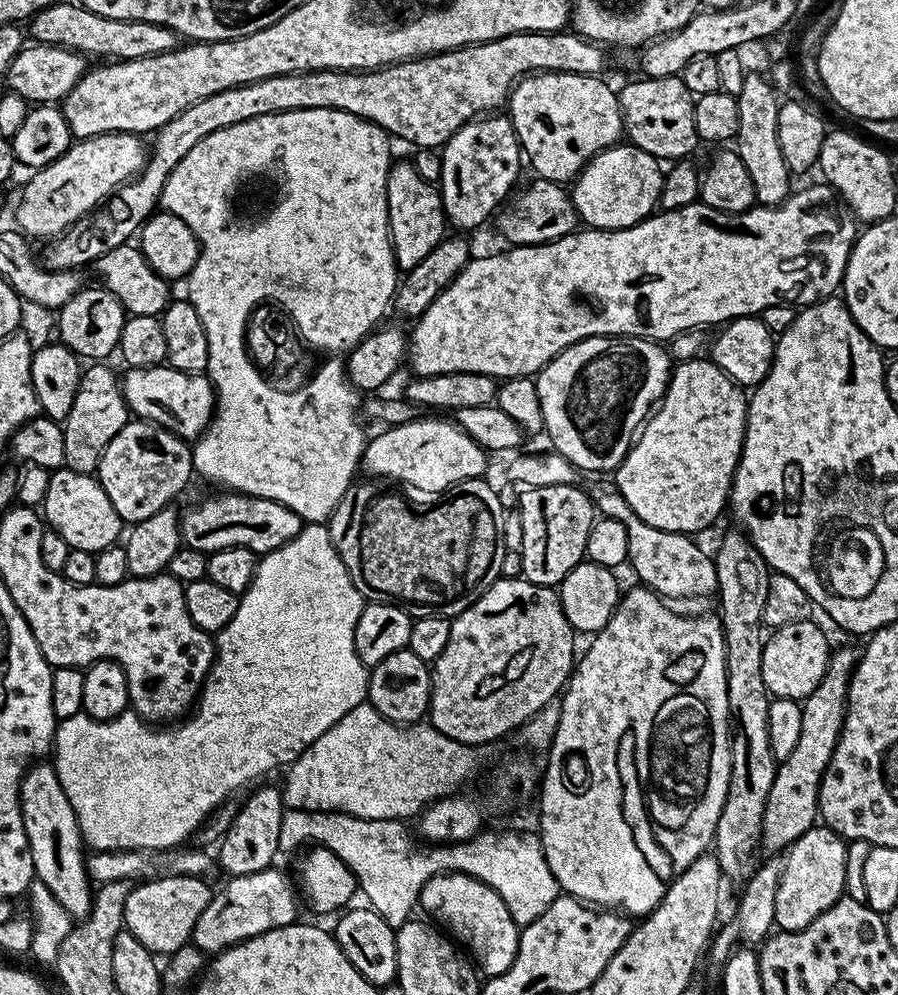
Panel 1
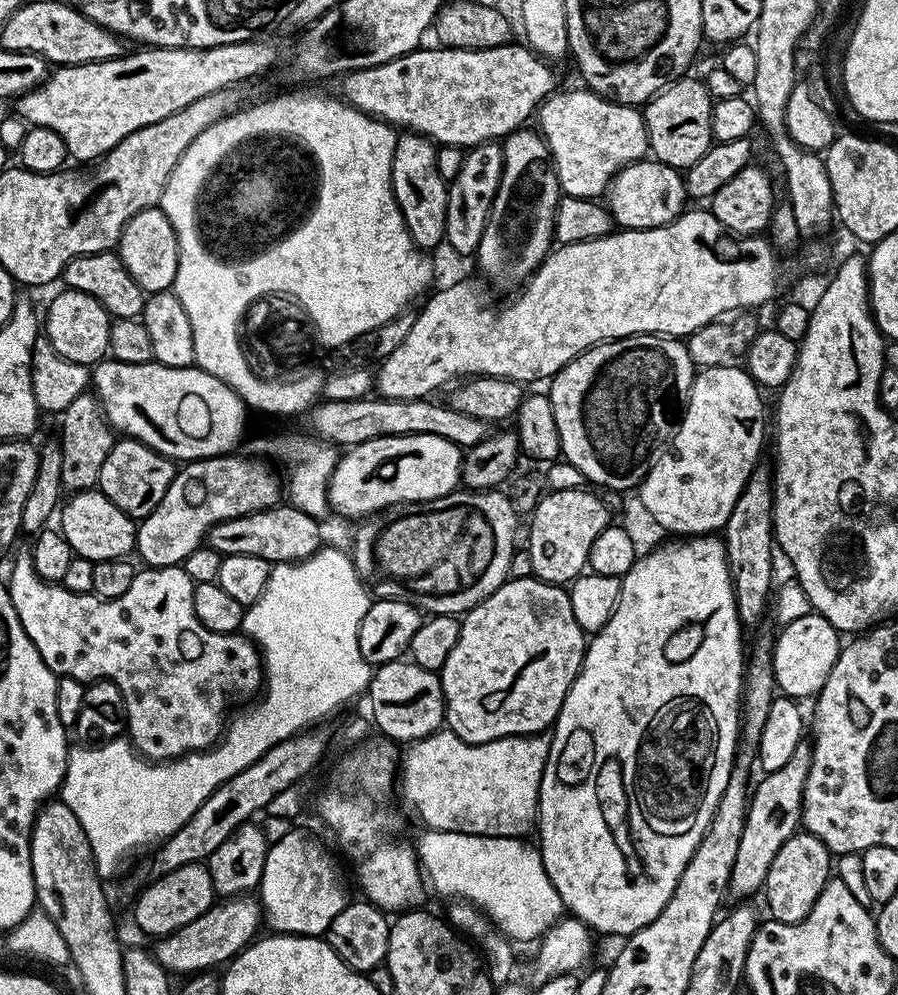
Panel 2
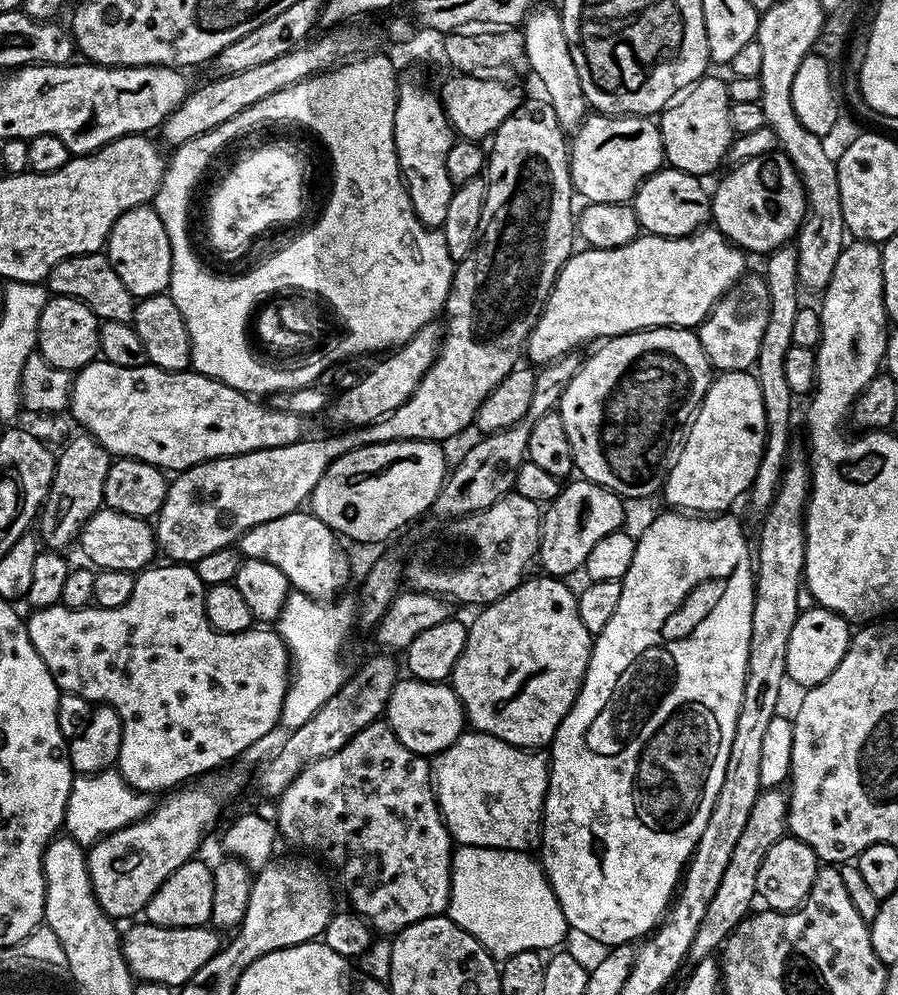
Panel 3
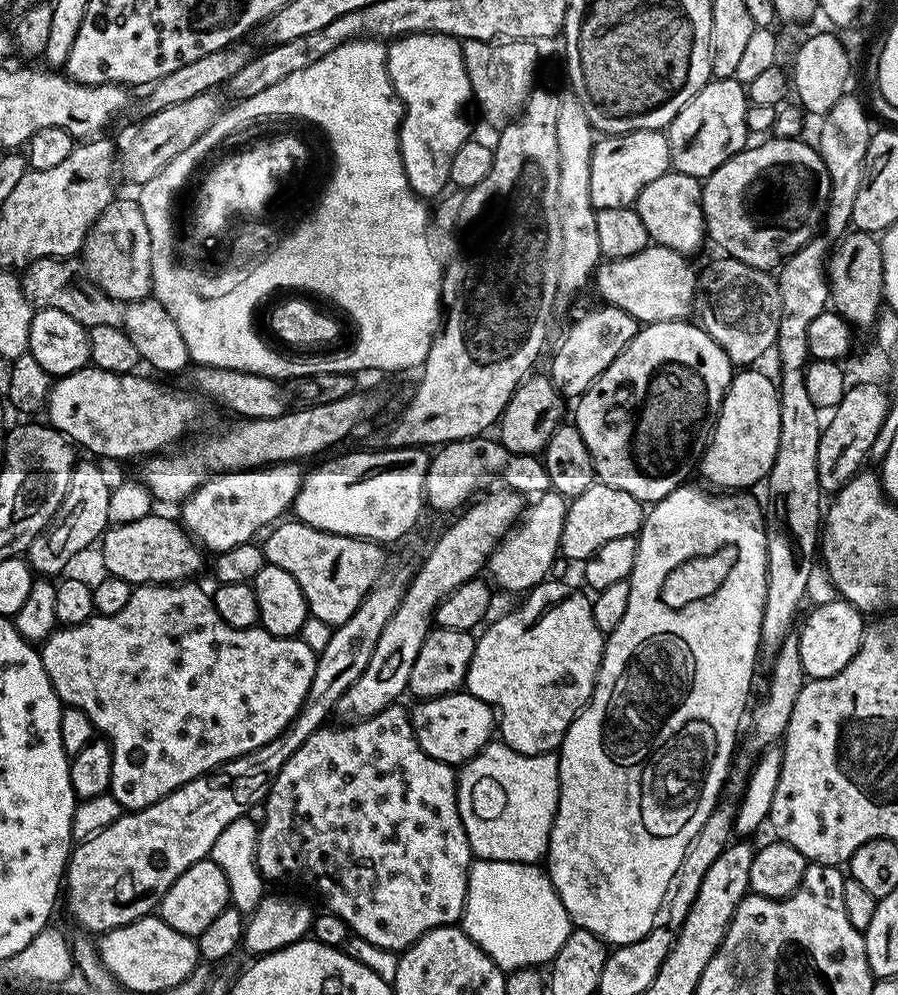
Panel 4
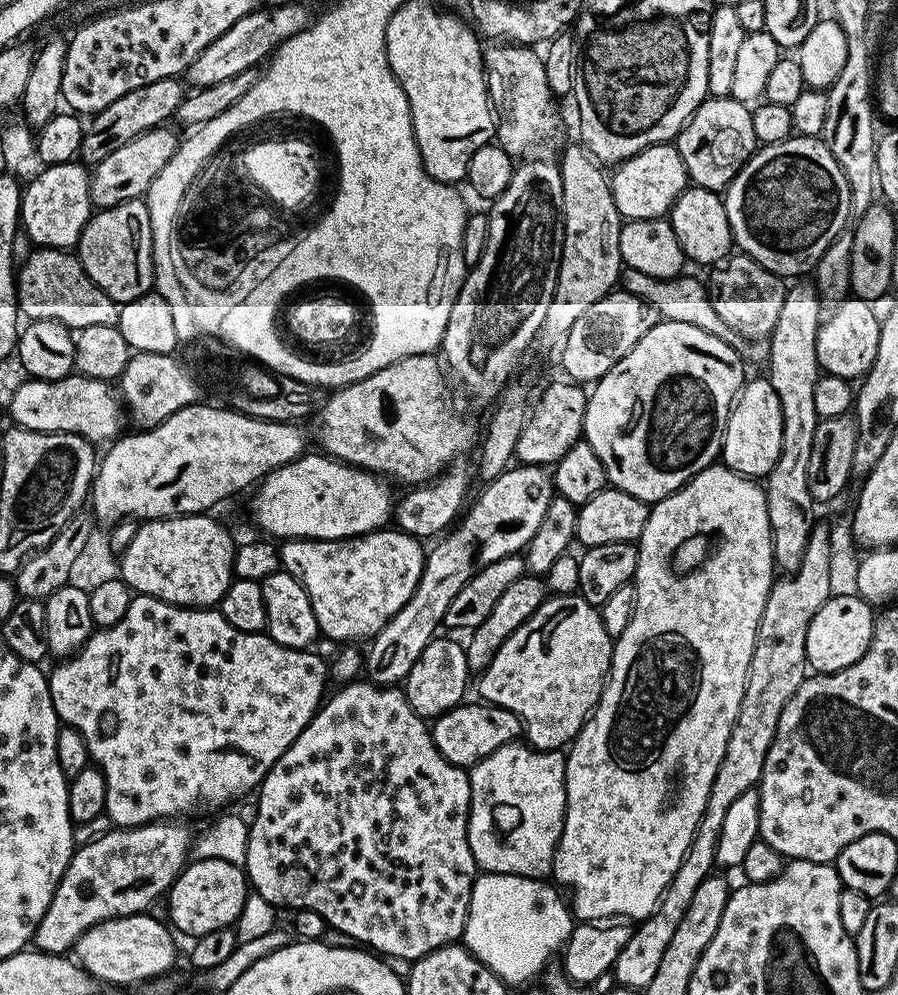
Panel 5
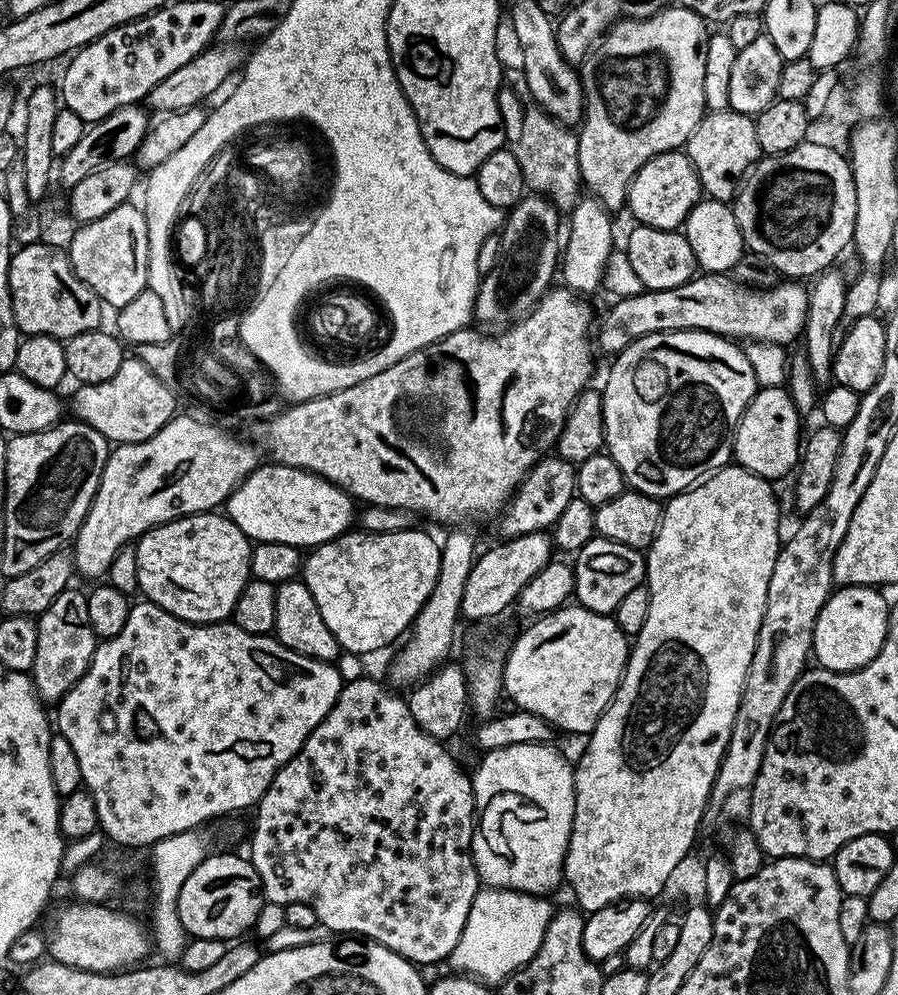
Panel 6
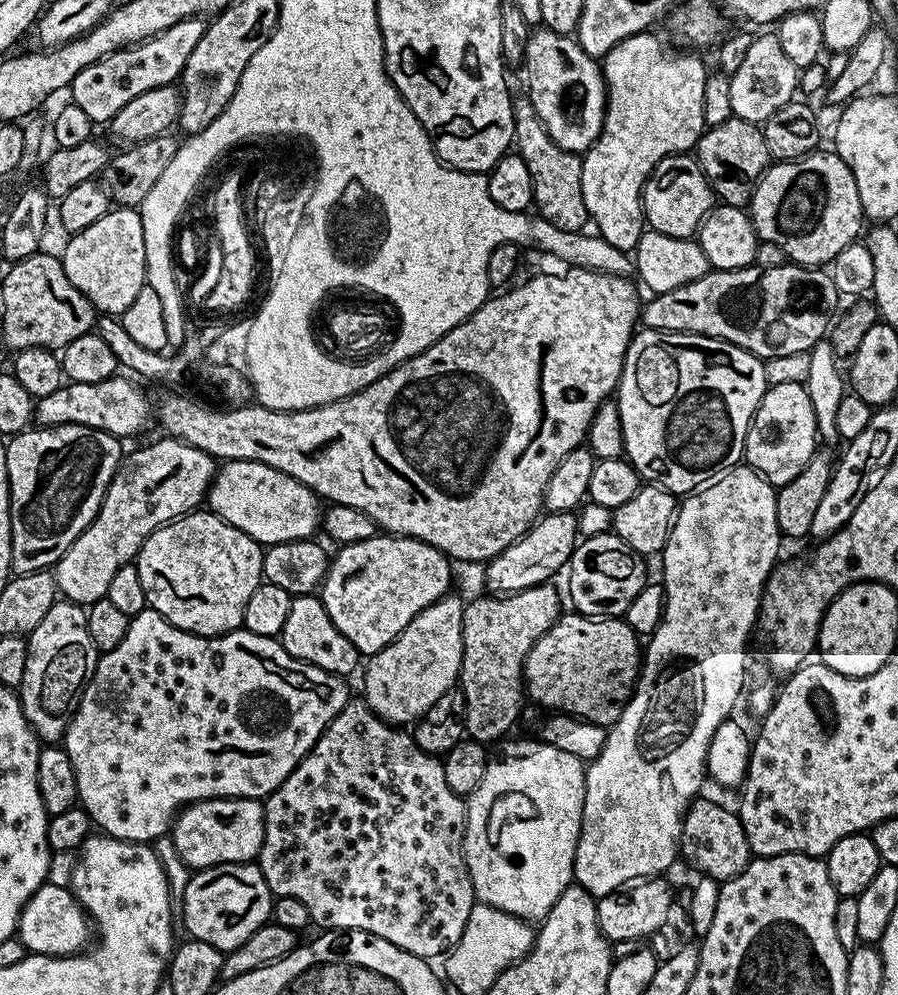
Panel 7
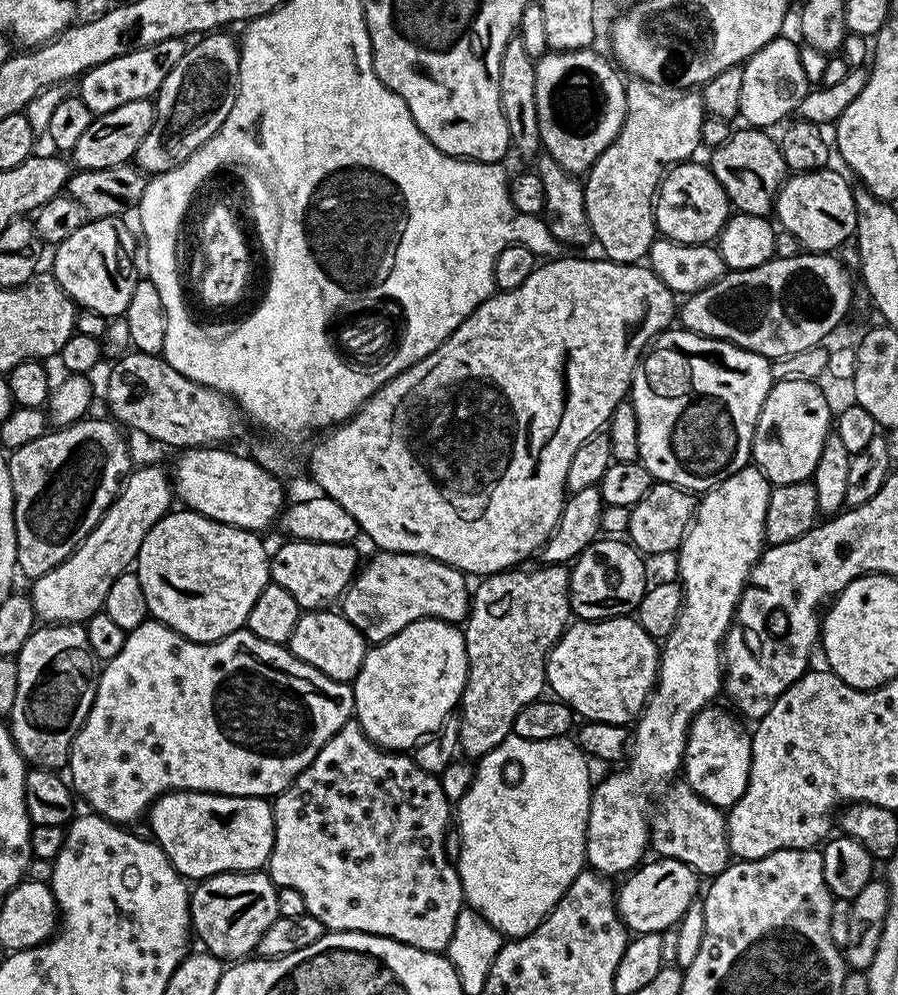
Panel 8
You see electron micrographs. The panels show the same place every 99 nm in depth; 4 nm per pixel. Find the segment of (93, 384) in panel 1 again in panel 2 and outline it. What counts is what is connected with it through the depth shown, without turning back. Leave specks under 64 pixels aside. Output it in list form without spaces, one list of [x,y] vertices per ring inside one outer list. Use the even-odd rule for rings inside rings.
[[[92,394],[76,397],[69,408],[62,413],[62,419],[64,419],[64,425],[61,426],[61,436],[58,437],[62,450],[60,483],[72,494],[95,489],[100,482],[102,462],[106,462],[106,454],[110,454],[114,443],[114,429],[105,418],[100,401]]]

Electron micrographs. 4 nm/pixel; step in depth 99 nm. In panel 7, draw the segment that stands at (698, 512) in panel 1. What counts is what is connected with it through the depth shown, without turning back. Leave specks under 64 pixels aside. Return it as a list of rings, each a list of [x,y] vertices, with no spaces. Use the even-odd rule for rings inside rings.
[[[798,382],[771,385],[754,414],[752,425],[748,427],[743,463],[765,476],[774,486],[779,486],[794,482],[794,478],[802,474],[806,462],[810,462],[810,458],[817,451],[814,406],[804,385]]]

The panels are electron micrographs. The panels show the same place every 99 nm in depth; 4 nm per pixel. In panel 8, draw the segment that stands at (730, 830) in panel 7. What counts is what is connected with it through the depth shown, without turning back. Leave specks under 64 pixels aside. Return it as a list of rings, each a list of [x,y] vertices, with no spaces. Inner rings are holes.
[[[672,782],[667,785],[664,797],[655,801],[650,812],[650,848],[657,857],[665,860],[677,860],[695,870],[701,878],[717,876],[730,862],[728,850],[728,822],[725,813],[712,805],[690,787],[688,783]]]

